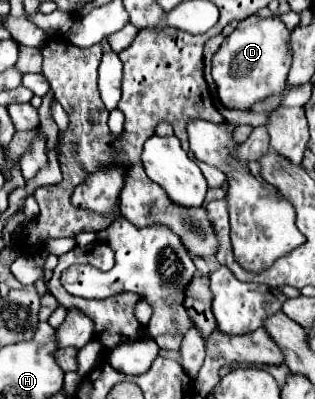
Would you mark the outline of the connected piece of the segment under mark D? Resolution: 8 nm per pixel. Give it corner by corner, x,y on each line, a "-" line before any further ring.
250,16
248,20
242,20
230,36
226,36
212,58
212,78
218,88
218,100
228,110
248,112
254,102
278,96
286,90
290,64
290,30
280,20
280,16

